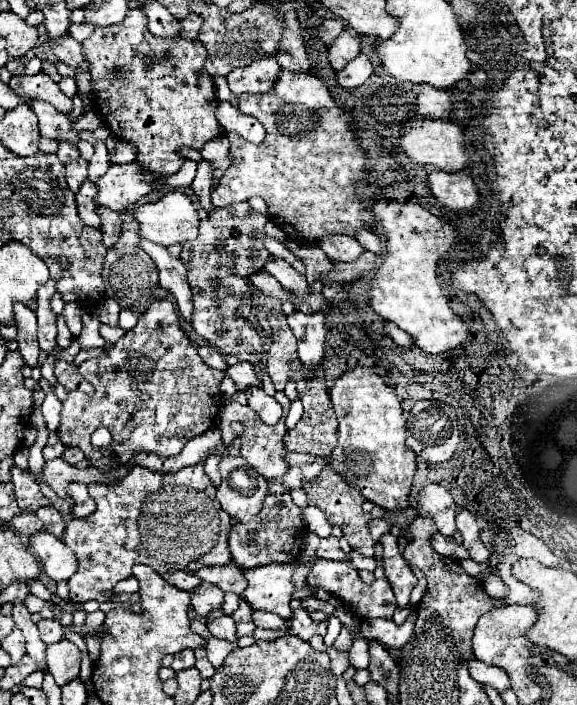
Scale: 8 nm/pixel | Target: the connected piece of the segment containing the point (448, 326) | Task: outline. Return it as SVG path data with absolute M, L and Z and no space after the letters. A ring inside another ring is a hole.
M378 200L374 204L374 215L380 219L384 233L388 237L386 241L386 257L382 259L378 271L374 273L374 281L370 287L370 307L372 311L382 317L384 321L394 321L402 331L410 333L416 341L416 345L426 353L444 353L456 349L460 343L466 341L470 335L468 321L454 313L450 307L450 299L442 293L440 281L438 281L438 263L440 259L452 249L456 241L460 241L458 231L442 217L432 215L428 209L416 205L416 203L399 203L394 200Z

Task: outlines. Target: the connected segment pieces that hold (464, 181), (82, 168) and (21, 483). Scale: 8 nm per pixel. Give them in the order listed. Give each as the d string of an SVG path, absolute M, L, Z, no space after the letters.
M432 171L428 177L430 191L434 197L450 209L472 209L478 203L478 189L472 177L464 171L444 173Z
M80 157L76 161L66 163L66 183L72 193L76 193L76 189L80 189L80 185L86 181L86 177L88 177L88 161L86 159Z
M12 467L12 483L16 493L16 503L20 509L36 511L42 505L48 505L48 499L42 495L38 483L30 477L28 471L22 471L20 467Z

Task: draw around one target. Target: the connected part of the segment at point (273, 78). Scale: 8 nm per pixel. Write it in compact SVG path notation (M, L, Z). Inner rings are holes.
M276 53L272 57L254 61L248 67L240 67L228 73L228 87L234 95L240 93L266 93L270 91L280 75L280 65L276 61Z

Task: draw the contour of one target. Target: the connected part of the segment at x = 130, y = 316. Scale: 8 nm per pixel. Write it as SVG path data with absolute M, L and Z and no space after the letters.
M122 309L122 311L120 311L120 327L122 327L122 329L130 331L130 329L136 325L136 321L138 321L138 313L134 313L134 311L130 311L130 309Z

